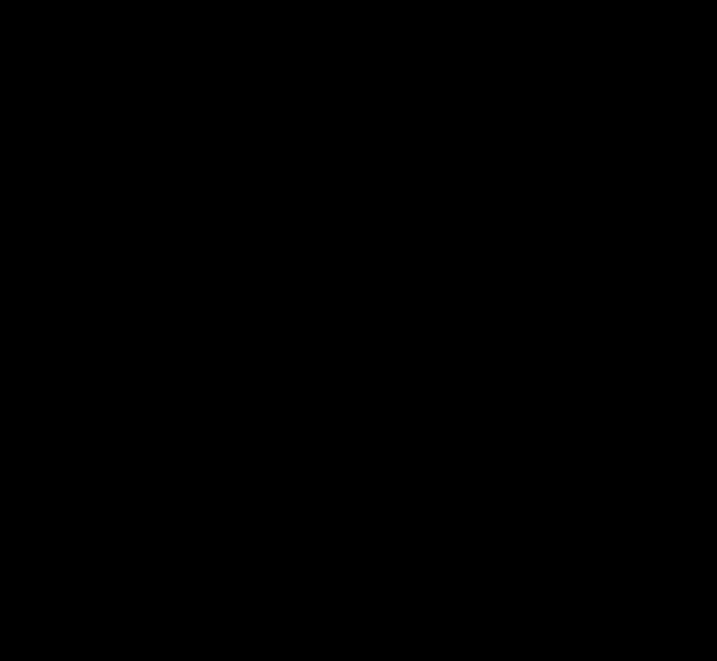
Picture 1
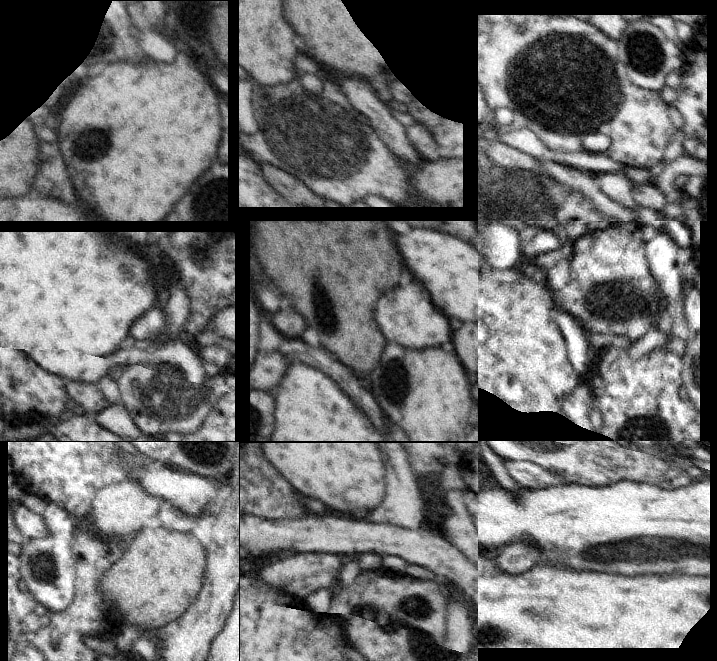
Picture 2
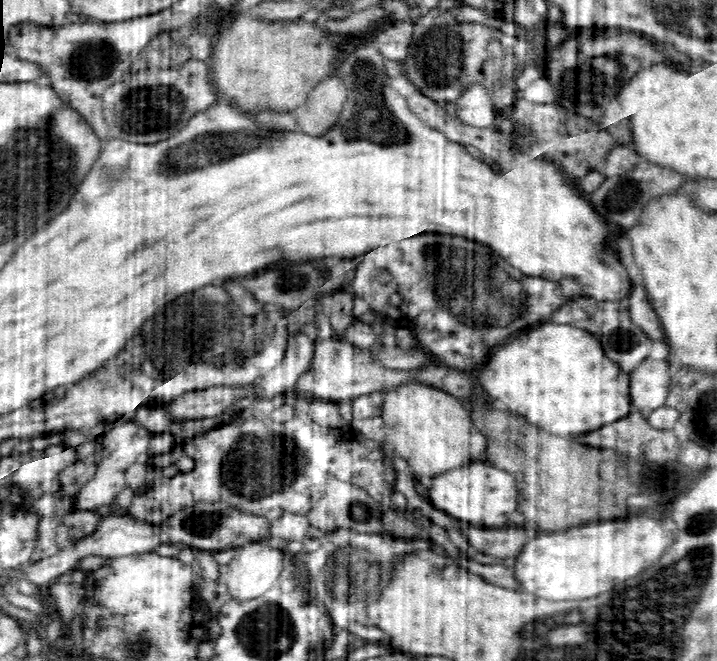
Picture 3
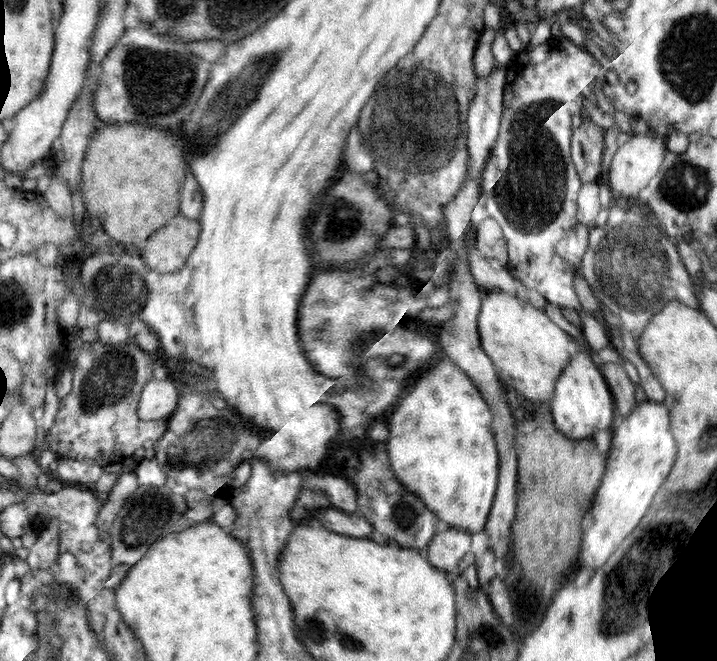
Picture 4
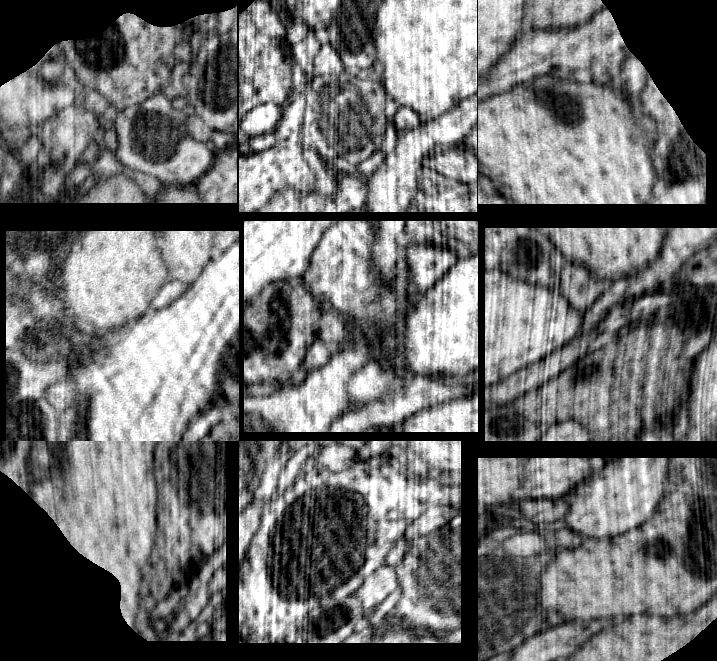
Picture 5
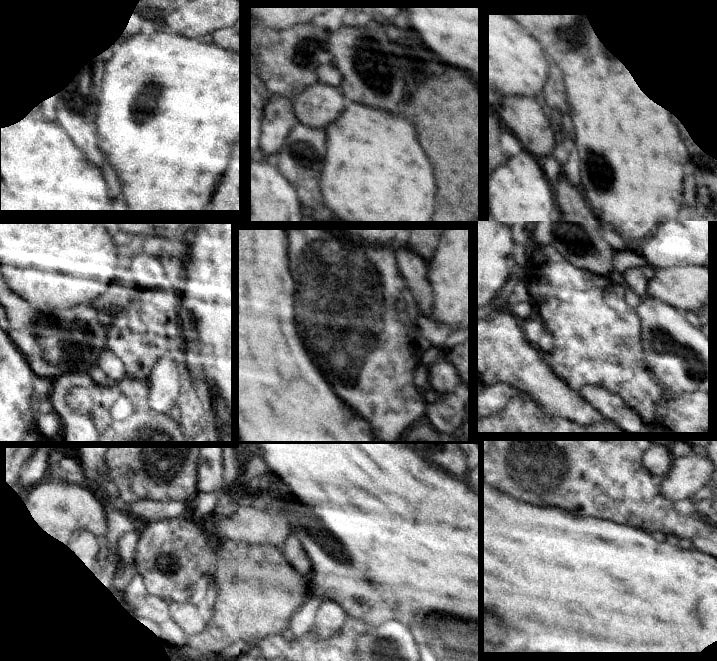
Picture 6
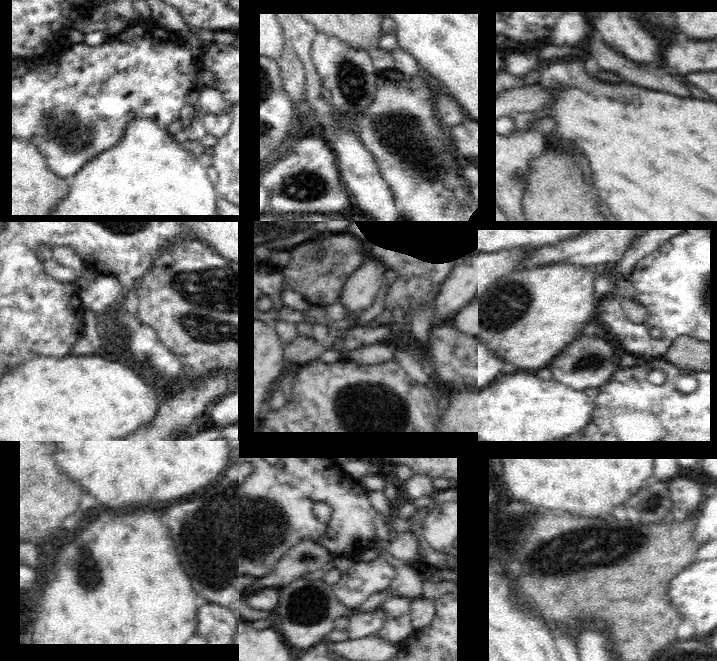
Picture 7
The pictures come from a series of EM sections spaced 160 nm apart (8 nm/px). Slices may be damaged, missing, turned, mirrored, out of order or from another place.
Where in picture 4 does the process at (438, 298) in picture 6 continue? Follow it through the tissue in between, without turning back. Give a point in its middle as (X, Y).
(528, 345)

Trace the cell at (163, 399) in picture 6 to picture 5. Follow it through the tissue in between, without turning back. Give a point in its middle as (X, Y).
(263, 119)

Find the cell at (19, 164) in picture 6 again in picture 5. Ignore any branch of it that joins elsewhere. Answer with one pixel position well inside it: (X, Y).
(437, 40)

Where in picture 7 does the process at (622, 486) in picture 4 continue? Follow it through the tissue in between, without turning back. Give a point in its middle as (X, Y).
(514, 417)

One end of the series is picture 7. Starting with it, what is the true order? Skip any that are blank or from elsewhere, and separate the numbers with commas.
7, 2, 5, 4, 3, 6

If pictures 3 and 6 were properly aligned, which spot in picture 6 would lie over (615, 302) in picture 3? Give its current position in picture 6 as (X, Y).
(285, 190)

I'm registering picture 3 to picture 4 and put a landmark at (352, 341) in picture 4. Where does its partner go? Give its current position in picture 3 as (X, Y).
(461, 272)

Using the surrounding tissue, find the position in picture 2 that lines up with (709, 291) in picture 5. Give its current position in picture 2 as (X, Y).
(183, 19)

